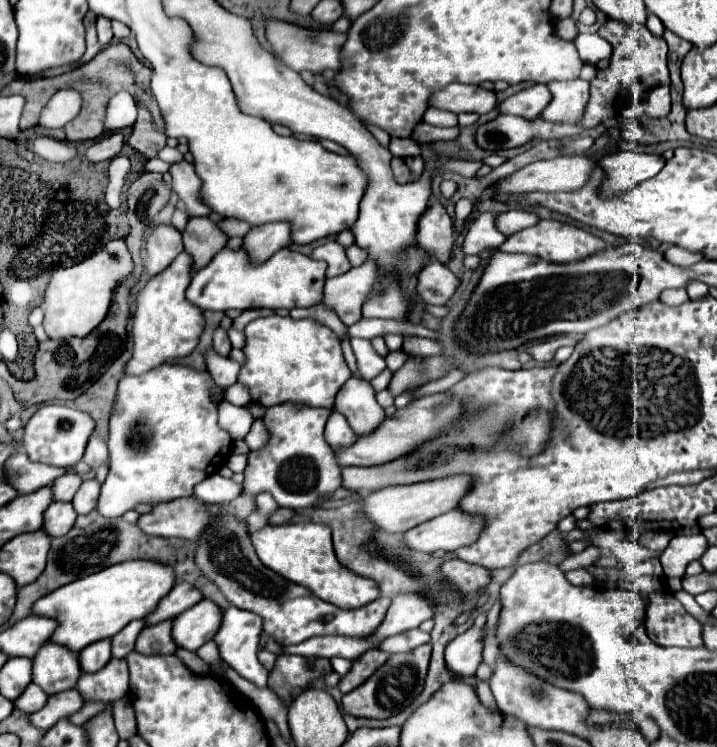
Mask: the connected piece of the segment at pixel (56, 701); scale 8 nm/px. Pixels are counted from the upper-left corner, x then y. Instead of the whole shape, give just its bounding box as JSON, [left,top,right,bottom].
[28,689,84,731]

